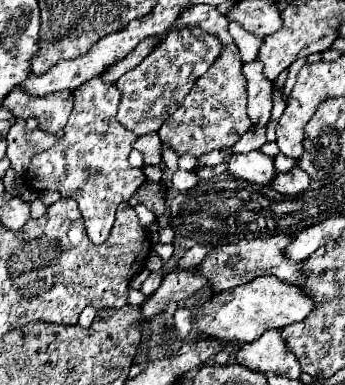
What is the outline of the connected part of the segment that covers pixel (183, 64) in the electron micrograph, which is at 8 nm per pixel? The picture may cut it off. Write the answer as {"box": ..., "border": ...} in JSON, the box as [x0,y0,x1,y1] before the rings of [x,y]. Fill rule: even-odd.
{"box":[115,27,219,135],"border":[[[201,27],[169,31],[167,37],[135,69],[127,71],[115,83],[115,87],[121,91],[117,121],[135,135],[159,131],[165,119],[179,109],[191,91],[191,85],[209,69],[209,65],[213,65],[213,61],[217,61],[219,49],[217,37],[211,37]]]}

